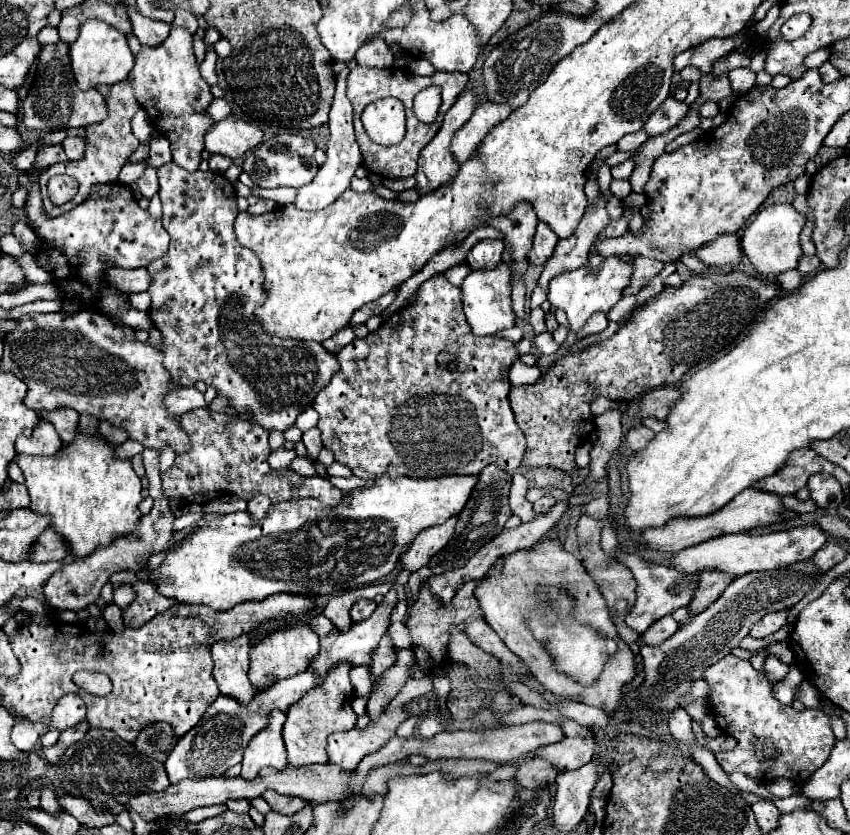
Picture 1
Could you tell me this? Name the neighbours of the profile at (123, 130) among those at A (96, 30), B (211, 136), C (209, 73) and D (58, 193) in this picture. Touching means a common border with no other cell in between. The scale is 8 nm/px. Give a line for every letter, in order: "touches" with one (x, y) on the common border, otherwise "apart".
A: touches (118, 81)
B: apart
C: apart
D: touches (67, 200)

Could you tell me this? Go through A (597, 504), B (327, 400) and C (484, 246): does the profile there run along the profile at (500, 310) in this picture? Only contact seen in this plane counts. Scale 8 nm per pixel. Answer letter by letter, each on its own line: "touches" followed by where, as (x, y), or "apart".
A: apart
B: touches (466, 318)
C: touches (487, 268)

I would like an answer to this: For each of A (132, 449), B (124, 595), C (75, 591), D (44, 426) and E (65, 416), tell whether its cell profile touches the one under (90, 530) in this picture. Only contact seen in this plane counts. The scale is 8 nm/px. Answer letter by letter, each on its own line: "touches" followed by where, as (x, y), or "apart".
A: touches (118, 457)
B: apart
C: touches (112, 545)
D: touches (38, 455)
E: touches (73, 440)

